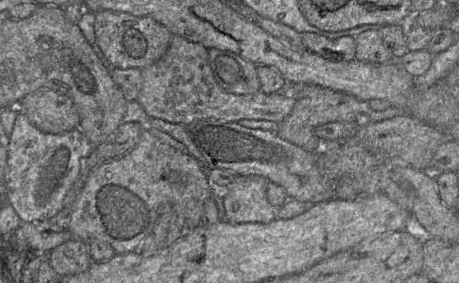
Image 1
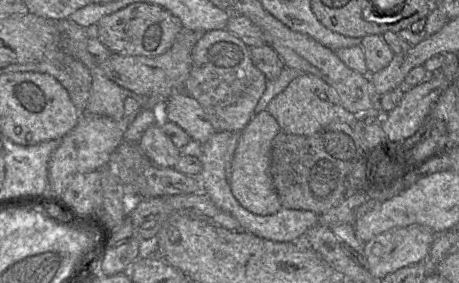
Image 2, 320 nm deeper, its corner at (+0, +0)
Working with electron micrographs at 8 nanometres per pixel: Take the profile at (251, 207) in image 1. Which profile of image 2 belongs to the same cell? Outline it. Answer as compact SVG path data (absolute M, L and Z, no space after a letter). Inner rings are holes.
M264 110L254 115L241 131L234 153L230 180L232 194L245 209L256 215L272 215L282 208L271 177L272 142L279 132L278 122Z

